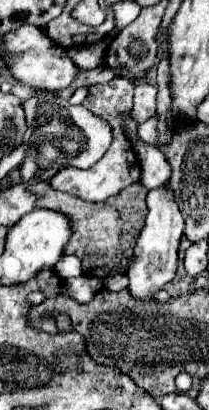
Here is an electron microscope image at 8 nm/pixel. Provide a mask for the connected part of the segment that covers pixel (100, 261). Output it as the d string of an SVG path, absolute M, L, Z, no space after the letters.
M42 181L36 185L30 185L30 191L38 195L36 205L44 209L54 209L60 213L68 213L70 223L74 225L74 233L70 237L70 245L66 245L66 253L76 255L82 261L84 275L108 279L114 275L124 275L126 269L132 263L134 247L136 247L136 235L140 233L146 217L146 189L140 183L130 185L122 195L104 201L104 203L90 203L82 201L80 197L74 197L70 193L56 191L50 183Z

